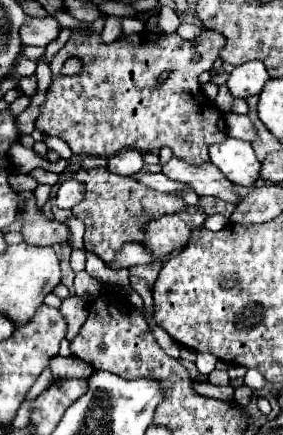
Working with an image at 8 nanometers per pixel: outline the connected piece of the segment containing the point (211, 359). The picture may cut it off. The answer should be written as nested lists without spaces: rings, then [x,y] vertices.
[[[200,351],[196,357],[196,365],[202,375],[208,375],[210,371],[214,371],[216,363],[218,363],[218,357],[212,351]]]

